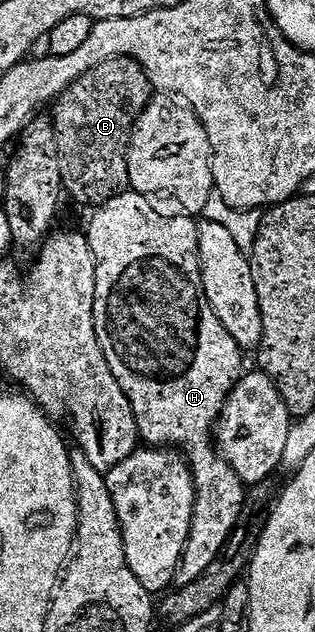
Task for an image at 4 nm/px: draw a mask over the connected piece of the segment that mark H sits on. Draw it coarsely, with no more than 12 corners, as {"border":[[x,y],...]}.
{"border":[[128,190],[85,228],[97,342],[140,441],[182,452],[175,588],[247,488],[213,435],[244,375],[198,223]]}

